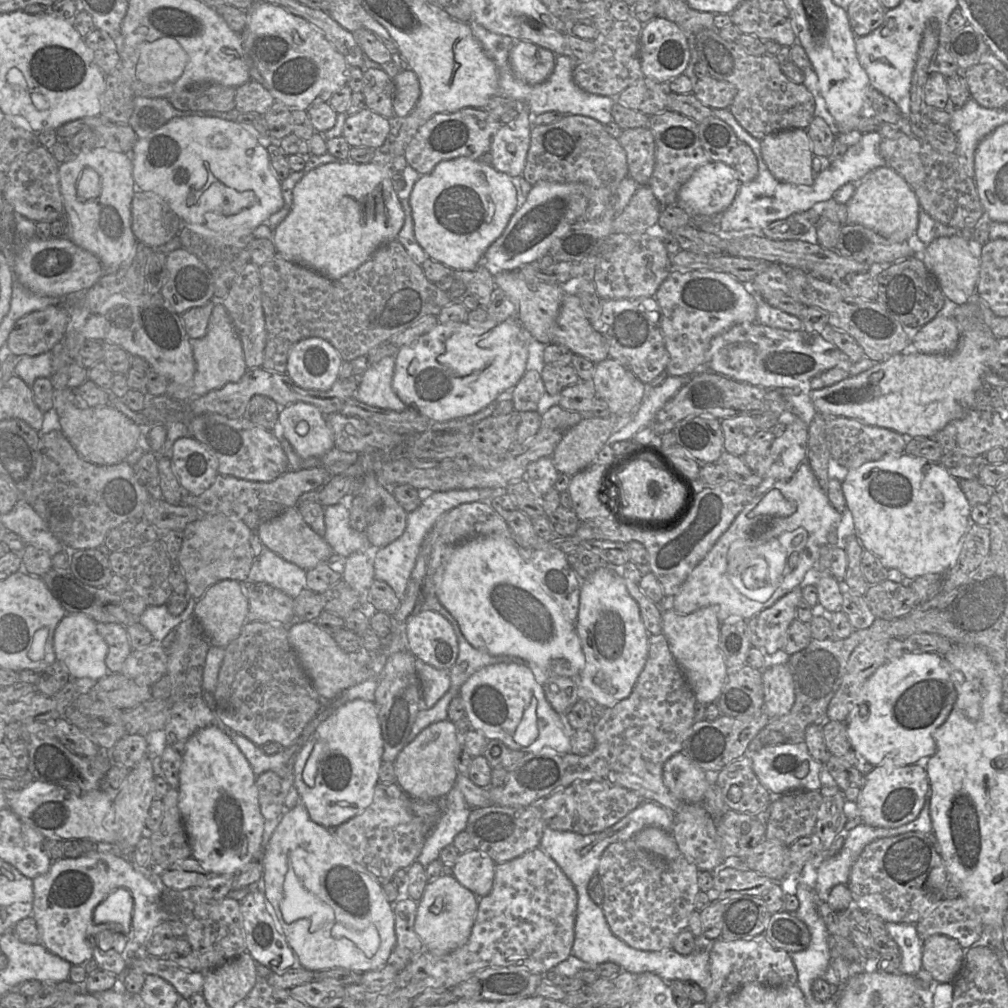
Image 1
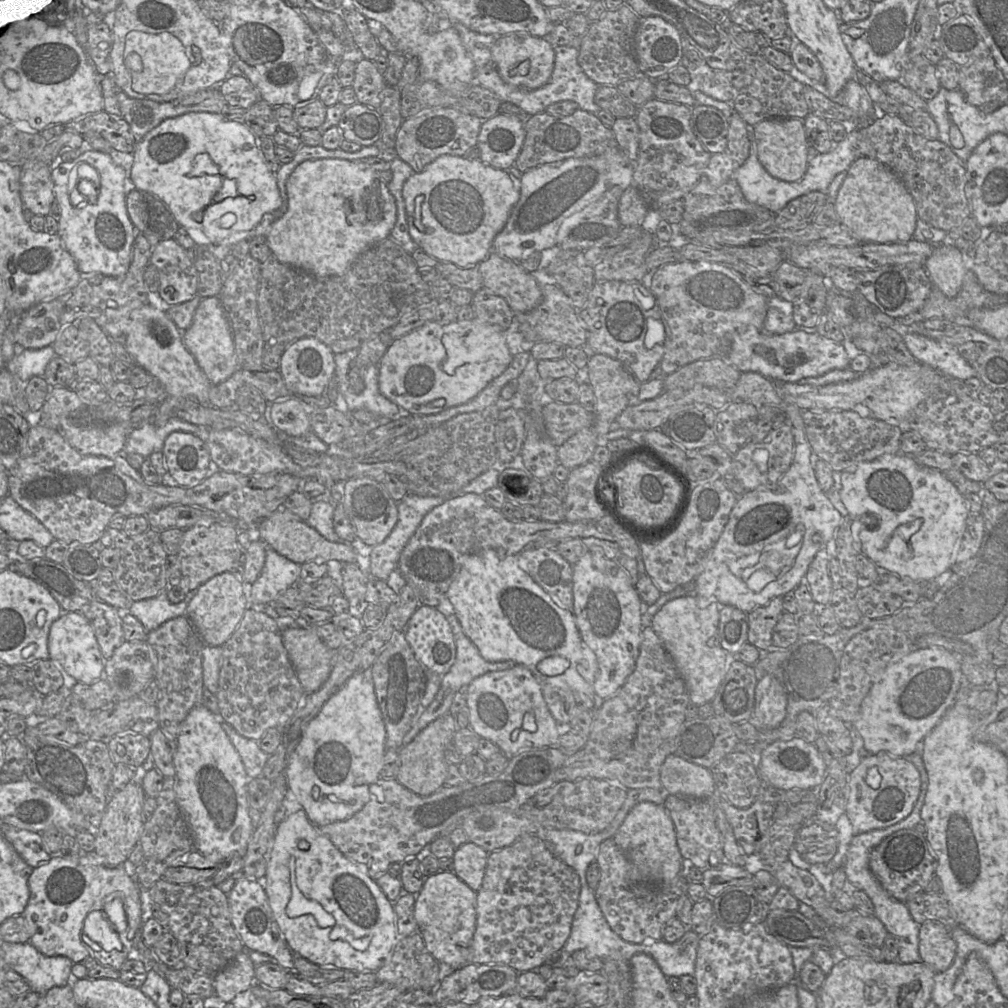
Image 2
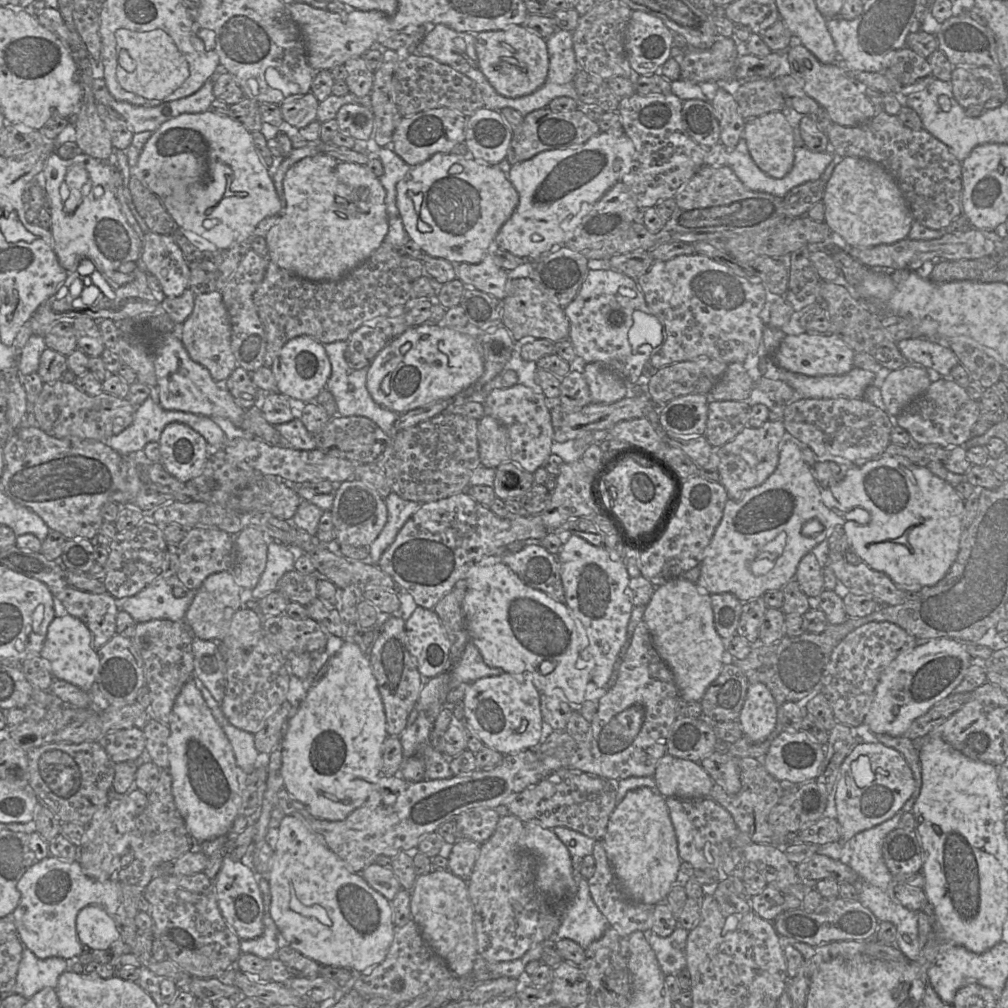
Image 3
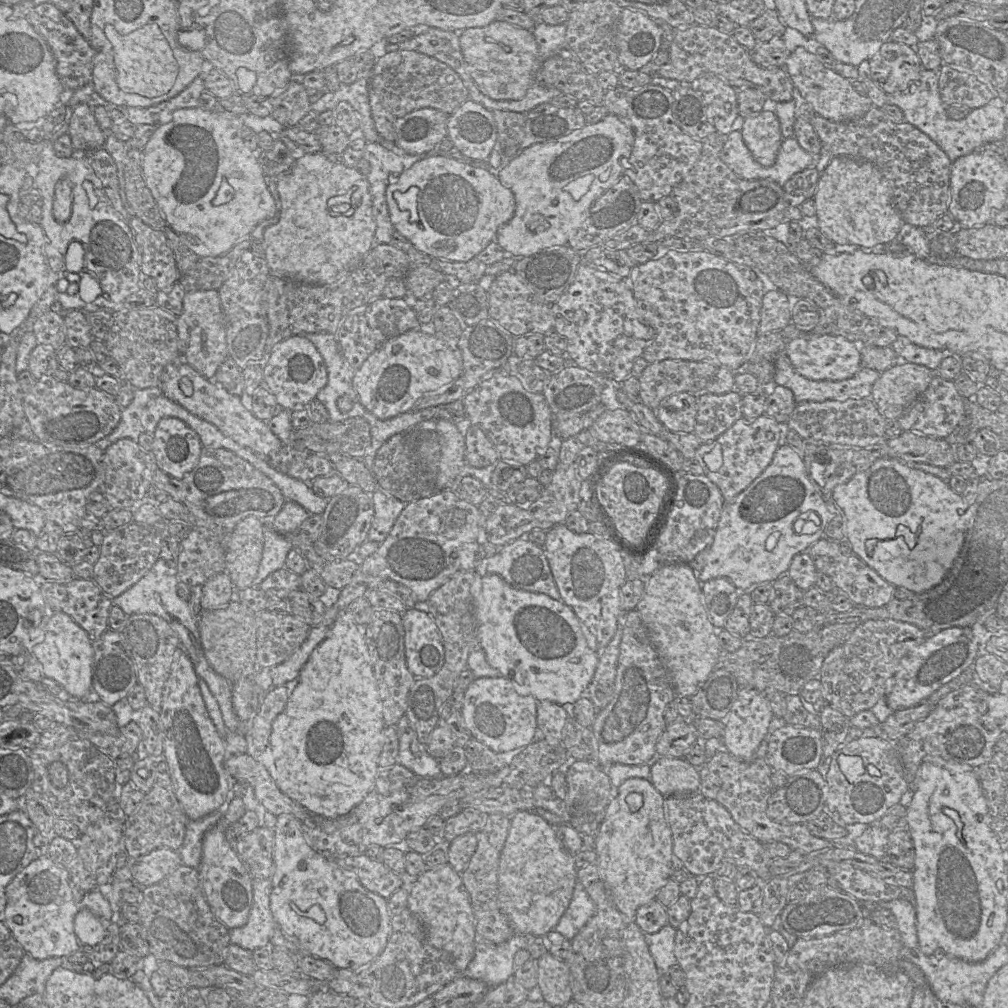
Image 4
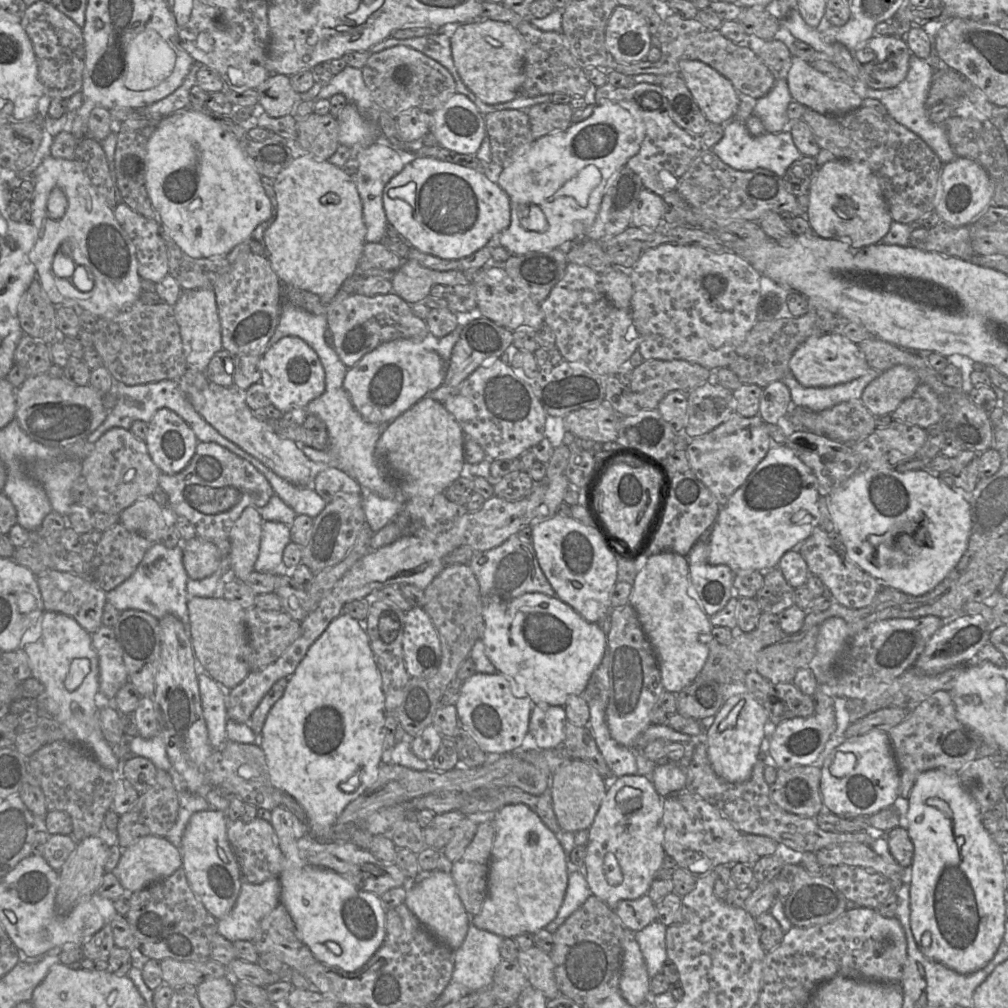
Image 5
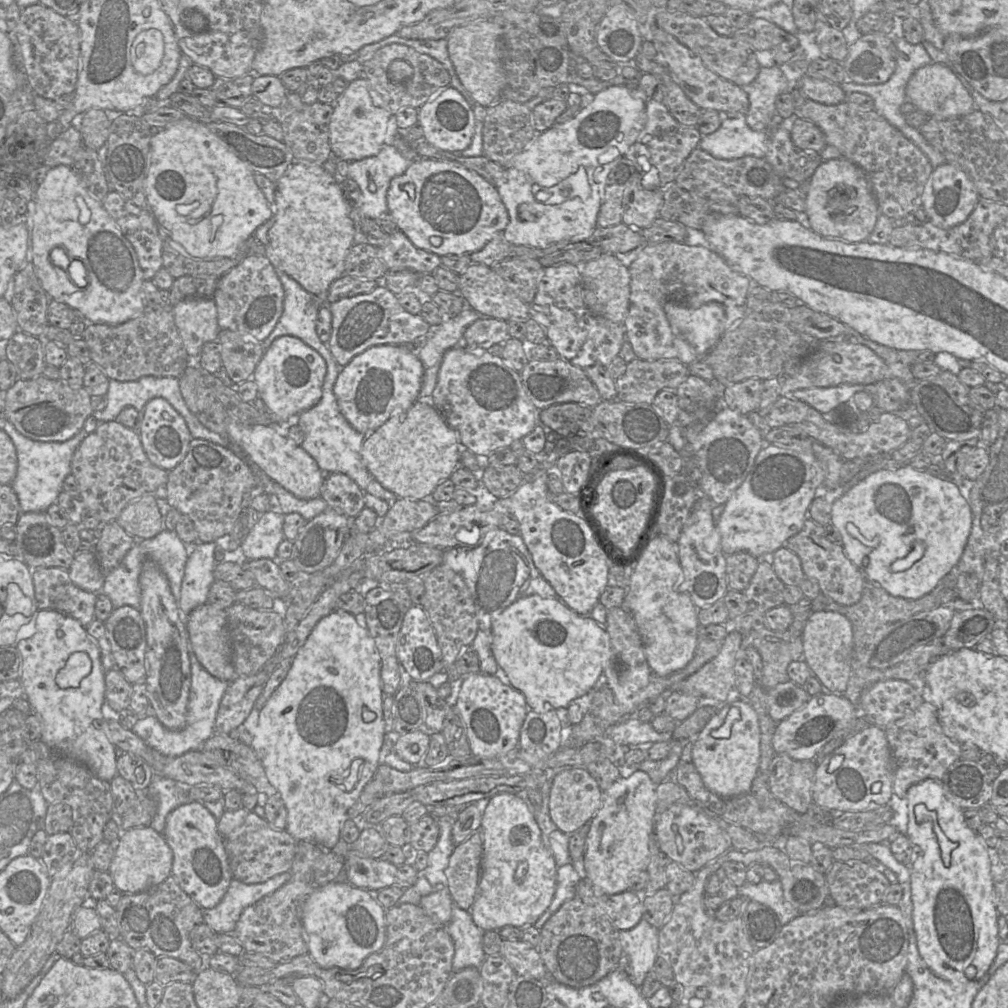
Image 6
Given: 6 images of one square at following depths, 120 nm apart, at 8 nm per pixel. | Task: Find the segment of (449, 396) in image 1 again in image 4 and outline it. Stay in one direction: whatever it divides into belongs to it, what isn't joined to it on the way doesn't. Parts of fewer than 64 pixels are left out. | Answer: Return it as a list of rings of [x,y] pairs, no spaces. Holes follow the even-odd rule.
[[[430,326],[423,327],[387,340],[357,369],[353,388],[364,408],[375,417],[388,419],[411,411],[425,394],[451,384],[460,376],[462,356],[458,339],[443,339]]]

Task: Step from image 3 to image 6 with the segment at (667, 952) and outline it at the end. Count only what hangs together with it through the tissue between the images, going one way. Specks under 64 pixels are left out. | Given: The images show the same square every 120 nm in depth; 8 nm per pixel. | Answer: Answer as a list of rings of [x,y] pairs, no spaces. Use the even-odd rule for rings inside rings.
[[[642,919],[634,928],[619,933],[624,959],[626,960],[626,973],[631,982],[641,988],[647,973],[653,969],[659,955],[659,929]]]

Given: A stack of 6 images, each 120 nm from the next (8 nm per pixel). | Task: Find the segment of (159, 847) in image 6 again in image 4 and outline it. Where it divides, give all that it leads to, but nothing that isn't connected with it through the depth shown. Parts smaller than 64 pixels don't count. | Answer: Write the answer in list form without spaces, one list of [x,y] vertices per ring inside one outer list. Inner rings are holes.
[[[160,848],[142,856],[132,868],[133,881],[141,888],[156,884],[182,864],[178,851]]]

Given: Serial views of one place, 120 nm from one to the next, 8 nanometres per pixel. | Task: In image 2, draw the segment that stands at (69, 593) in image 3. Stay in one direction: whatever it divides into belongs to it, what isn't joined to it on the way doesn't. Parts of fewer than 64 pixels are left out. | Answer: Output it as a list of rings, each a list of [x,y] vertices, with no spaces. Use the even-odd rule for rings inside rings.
[[[93,599],[79,612],[89,620],[93,627],[104,659],[109,659],[115,649],[125,641],[122,630],[123,612],[99,599]]]

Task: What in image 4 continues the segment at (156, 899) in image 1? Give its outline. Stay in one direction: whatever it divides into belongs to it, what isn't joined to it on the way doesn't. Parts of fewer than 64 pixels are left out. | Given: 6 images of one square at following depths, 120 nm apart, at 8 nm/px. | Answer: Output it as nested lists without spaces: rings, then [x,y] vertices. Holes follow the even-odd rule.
[[[47,856],[34,859],[26,868],[17,874],[5,889],[6,906],[3,911],[3,922],[8,927],[23,951],[36,960],[47,958],[66,958],[82,950],[83,943],[79,942],[74,933],[74,918],[81,910],[89,910],[107,929],[112,923],[112,910],[108,900],[99,889],[88,892],[78,891],[71,883],[67,868],[57,866]]]

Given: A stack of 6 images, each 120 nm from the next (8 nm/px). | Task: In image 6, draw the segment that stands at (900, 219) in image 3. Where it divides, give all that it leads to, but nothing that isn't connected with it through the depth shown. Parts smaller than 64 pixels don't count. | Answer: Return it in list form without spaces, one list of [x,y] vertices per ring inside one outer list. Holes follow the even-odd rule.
[[[846,158],[820,163],[809,179],[805,211],[814,232],[851,243],[867,240],[881,213],[866,173]]]

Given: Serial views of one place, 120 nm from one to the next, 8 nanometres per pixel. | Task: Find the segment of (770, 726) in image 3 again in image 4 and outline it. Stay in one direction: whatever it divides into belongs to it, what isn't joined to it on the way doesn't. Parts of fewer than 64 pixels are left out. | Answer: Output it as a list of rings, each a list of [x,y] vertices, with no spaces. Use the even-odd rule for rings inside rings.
[[[740,688],[724,722],[722,741],[727,751],[740,759],[753,759],[768,734],[774,714],[765,696],[754,688]]]

